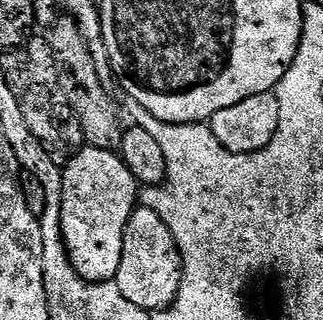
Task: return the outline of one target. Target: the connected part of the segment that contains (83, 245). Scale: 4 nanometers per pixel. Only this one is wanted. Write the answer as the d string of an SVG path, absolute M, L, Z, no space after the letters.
M84 146L65 164L62 173L61 233L69 261L85 281L110 283L121 269L125 225L140 202L141 185L118 153L96 147Z

